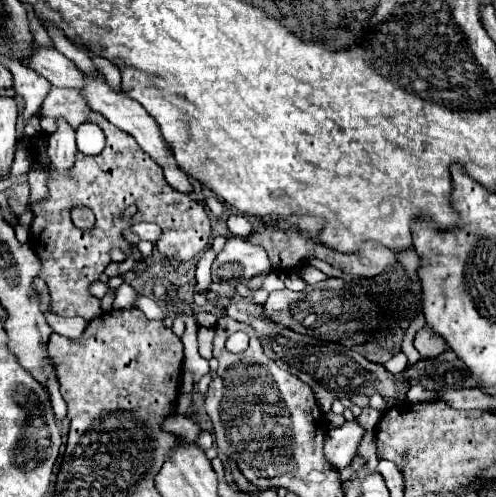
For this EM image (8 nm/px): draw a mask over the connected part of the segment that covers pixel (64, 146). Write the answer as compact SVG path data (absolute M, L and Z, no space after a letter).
M57 119L57 123L59 129L53 135L49 135L47 155L53 171L57 171L59 175L71 175L71 165L75 163L77 153L75 129L65 119Z

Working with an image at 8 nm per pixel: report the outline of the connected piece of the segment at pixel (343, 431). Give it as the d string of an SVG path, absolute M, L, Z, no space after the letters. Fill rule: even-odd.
M347 421L343 427L331 429L329 433L331 435L325 439L325 457L339 471L343 471L351 463L357 447L365 435L365 429L357 421Z

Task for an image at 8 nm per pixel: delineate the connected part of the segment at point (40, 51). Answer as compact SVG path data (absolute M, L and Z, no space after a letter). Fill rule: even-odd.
M37 45L27 59L27 67L49 79L55 87L79 89L79 85L83 85L83 71L77 69L77 65L57 49L45 49Z

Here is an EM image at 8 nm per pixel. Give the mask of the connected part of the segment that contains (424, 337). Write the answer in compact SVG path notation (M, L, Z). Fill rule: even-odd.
M423 327L423 329L417 331L415 349L421 353L421 359L431 359L431 357L437 357L439 353L443 353L449 347L447 347L447 341L443 341L443 337L439 337L433 329Z

